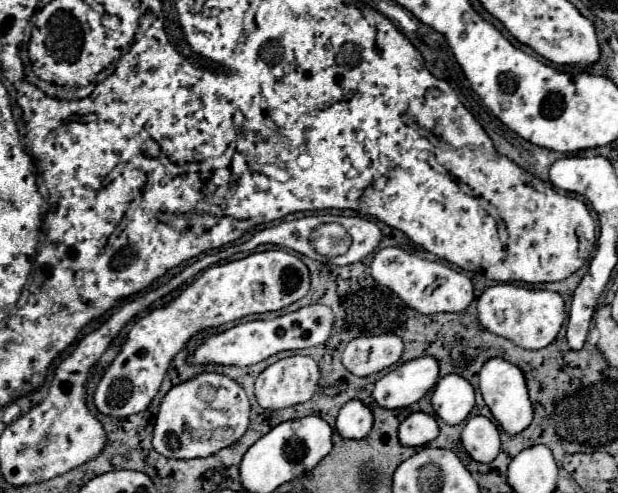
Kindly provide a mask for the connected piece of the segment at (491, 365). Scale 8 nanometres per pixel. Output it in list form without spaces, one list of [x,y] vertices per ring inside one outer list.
[[[499,357],[487,359],[485,365],[481,367],[481,373],[479,373],[479,389],[481,389],[481,395],[487,403],[487,407],[491,409],[493,417],[499,421],[503,431],[517,435],[531,423],[533,407],[529,401],[527,385],[525,385],[525,375],[517,365],[505,361],[505,359],[499,359]]]

